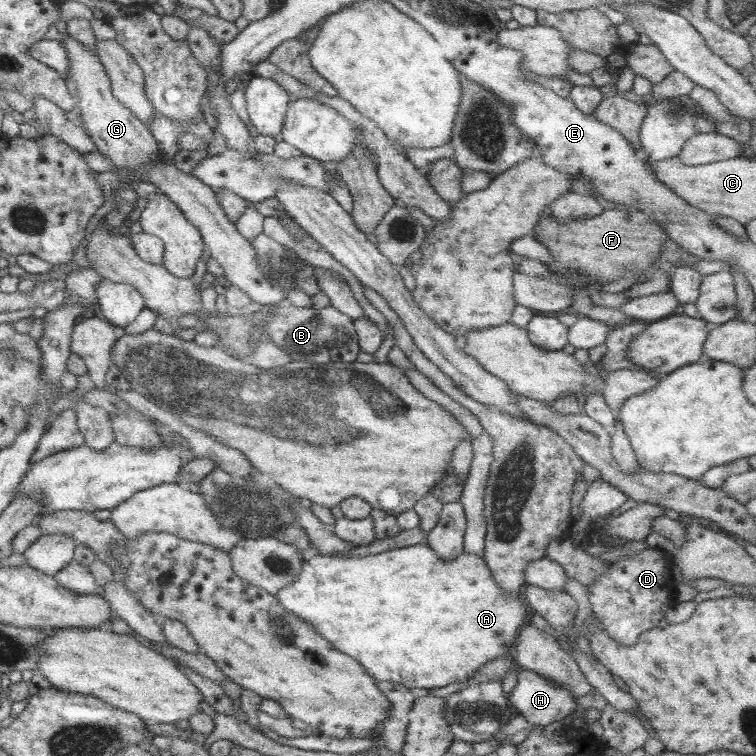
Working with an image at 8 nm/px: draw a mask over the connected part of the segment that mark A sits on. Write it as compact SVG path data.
M422 543L366 556L344 557L334 554L323 555L318 552L314 554L307 553L302 561L302 572L299 573L292 584L286 585L276 596L286 612L292 612L298 618L304 618L308 624L312 624L314 631L322 635L336 650L356 658L366 668L366 672L370 673L370 676L373 676L376 681L400 683L410 690L412 688L442 688L442 686L448 686L448 684L467 682L467 680L472 680L474 674L486 662L501 657L512 657L512 648L516 643L517 636L524 625L526 616L531 613L521 595L509 595L498 588L483 557L464 551L455 559L443 559L427 544Z

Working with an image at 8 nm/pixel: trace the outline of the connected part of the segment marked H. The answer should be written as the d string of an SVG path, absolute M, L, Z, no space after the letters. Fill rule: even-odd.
M517 668L517 684L513 691L508 695L512 706L516 708L518 714L534 726L548 726L549 723L562 720L576 710L576 700L569 690L564 686L558 686L555 682L540 676L536 672Z

